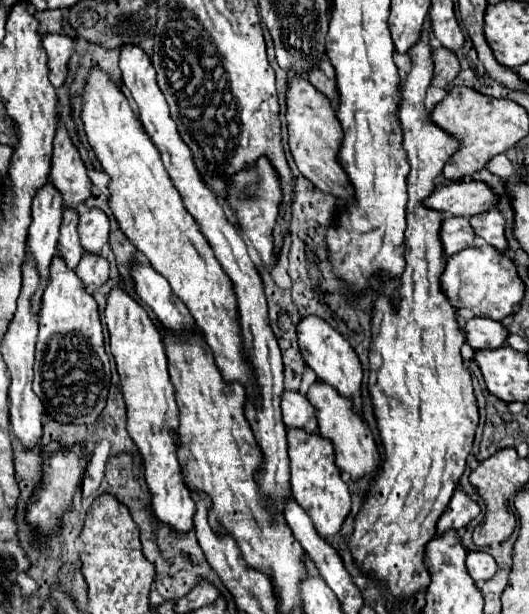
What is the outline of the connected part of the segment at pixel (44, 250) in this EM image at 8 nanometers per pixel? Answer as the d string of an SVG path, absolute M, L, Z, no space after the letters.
M47 181L45 187L41 187L33 199L33 221L27 235L27 251L35 257L37 269L41 275L39 291L33 297L33 309L39 309L41 293L49 279L49 263L57 251L57 231L61 227L61 195L53 191L53 183Z

